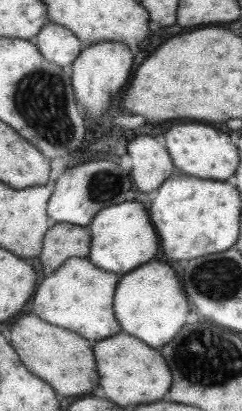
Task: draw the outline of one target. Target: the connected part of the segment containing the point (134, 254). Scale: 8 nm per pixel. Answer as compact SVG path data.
M125 201L107 209L101 209L87 226L91 243L86 258L99 269L111 273L129 273L135 267L147 263L157 253L157 233L149 221L145 207L139 201Z

